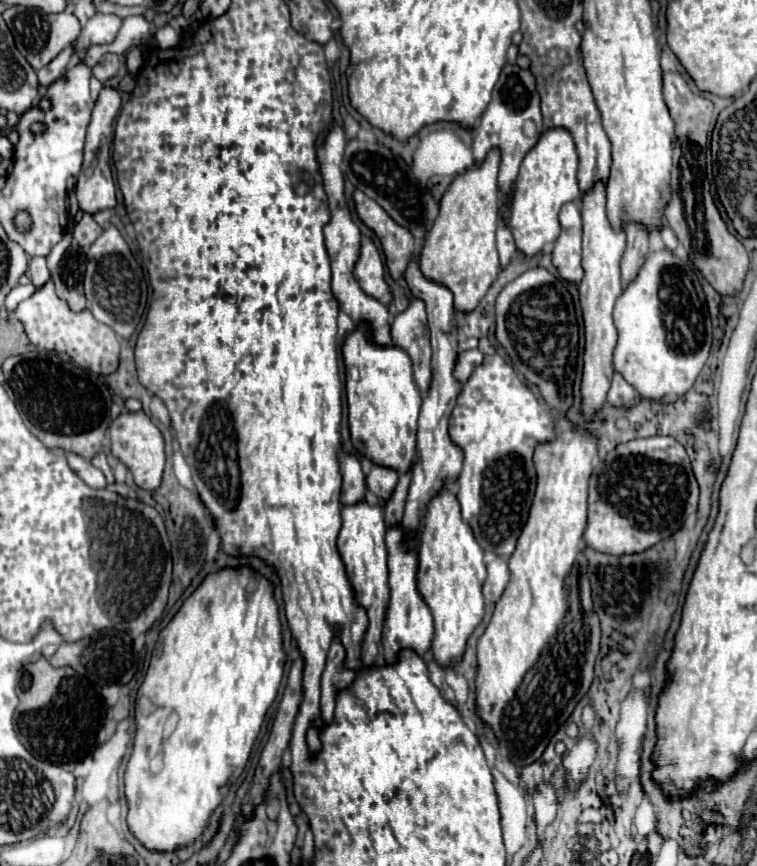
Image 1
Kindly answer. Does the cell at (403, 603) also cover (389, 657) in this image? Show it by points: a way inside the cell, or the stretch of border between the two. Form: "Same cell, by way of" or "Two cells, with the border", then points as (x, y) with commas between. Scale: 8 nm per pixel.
Same cell, by way of (388, 651)

